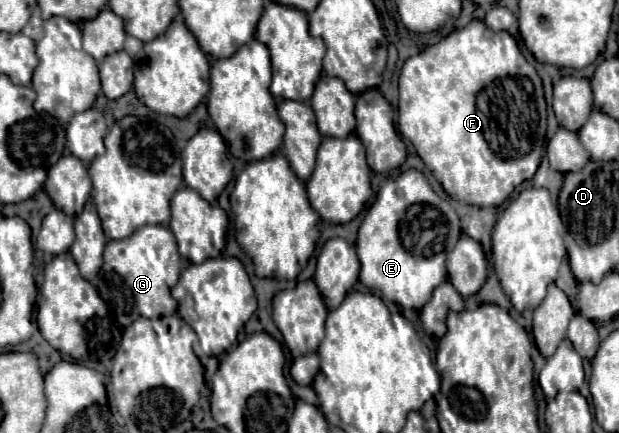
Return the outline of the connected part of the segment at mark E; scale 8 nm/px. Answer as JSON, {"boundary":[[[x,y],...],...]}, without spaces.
{"boundary":[[[416,169],[402,171],[400,175],[388,177],[382,181],[380,191],[376,195],[374,205],[368,209],[360,229],[358,229],[358,241],[356,241],[356,253],[360,259],[359,281],[366,287],[380,293],[384,299],[404,307],[404,309],[420,309],[428,301],[428,295],[432,295],[434,287],[438,287],[446,279],[446,251],[440,251],[432,257],[414,257],[408,253],[398,235],[398,221],[404,217],[406,209],[414,203],[428,203],[444,213],[446,221],[458,221],[456,213],[452,211],[450,203],[440,199],[424,173]]]}

